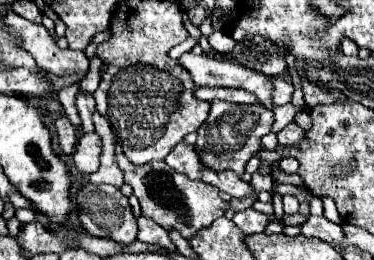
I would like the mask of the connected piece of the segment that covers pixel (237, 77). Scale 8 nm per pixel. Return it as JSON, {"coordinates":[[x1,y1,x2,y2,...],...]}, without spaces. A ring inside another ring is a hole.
{"coordinates":[[186,52,180,56,180,64,190,70,192,80,196,86,228,86,228,88,244,88,250,90,252,94,258,96,258,100,266,106,272,108,270,92,272,84,270,80,260,74,252,72,240,64,230,64,222,60,212,60,204,54,194,56,192,52]]}

